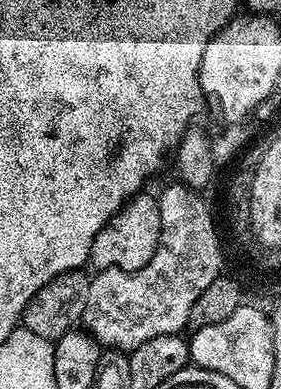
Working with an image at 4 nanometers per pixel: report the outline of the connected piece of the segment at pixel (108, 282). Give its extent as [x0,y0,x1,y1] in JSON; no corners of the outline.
[81,183,224,351]

